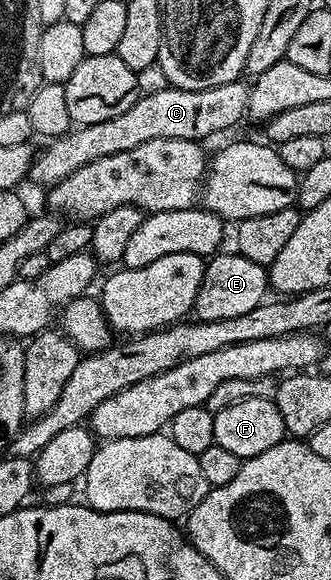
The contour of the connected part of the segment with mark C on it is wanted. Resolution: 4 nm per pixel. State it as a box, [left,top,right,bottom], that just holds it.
[31,79,249,185]

